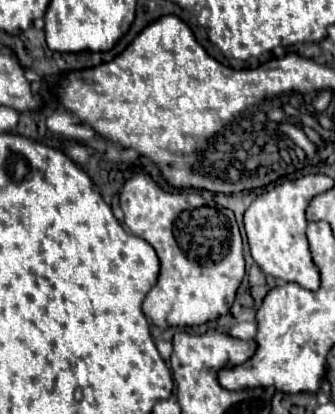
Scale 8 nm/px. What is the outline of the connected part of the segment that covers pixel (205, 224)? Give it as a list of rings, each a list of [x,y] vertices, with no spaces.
[[[136,174],[126,181],[120,192],[120,208],[124,210],[123,223],[130,228],[130,232],[144,238],[160,258],[158,282],[142,302],[142,312],[154,326],[200,326],[228,314],[246,272],[242,238],[232,210],[218,204],[210,206],[194,192],[166,192],[146,174]]]

